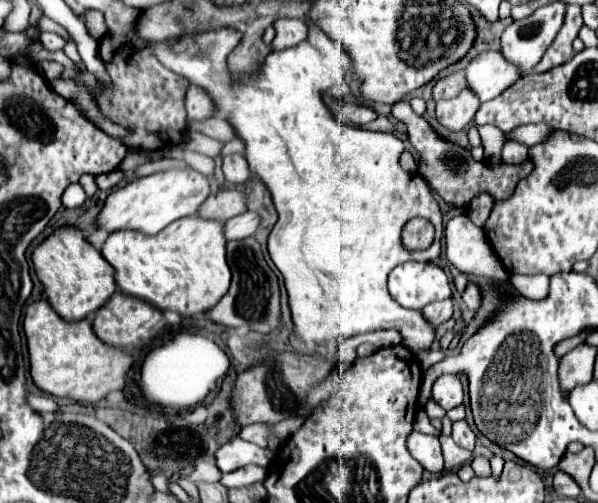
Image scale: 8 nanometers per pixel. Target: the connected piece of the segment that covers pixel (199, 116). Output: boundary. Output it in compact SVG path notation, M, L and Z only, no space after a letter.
M194 84L188 88L186 94L186 110L190 122L204 122L216 114L214 100L210 100L210 96L206 96L206 92L202 92L202 88Z

